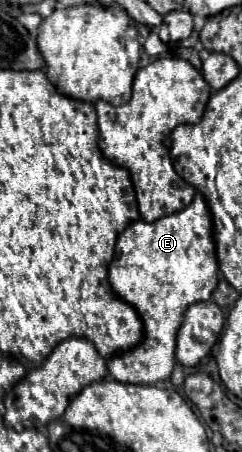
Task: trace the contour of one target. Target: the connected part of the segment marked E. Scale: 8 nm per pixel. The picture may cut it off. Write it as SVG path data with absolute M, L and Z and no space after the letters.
M202 193L182 211L160 217L152 223L142 219L130 223L116 241L116 255L108 267L114 293L130 303L144 321L144 339L134 349L108 361L116 381L154 385L168 379L174 369L176 333L184 311L198 301L208 301L218 285L218 261L212 233L212 215Z

